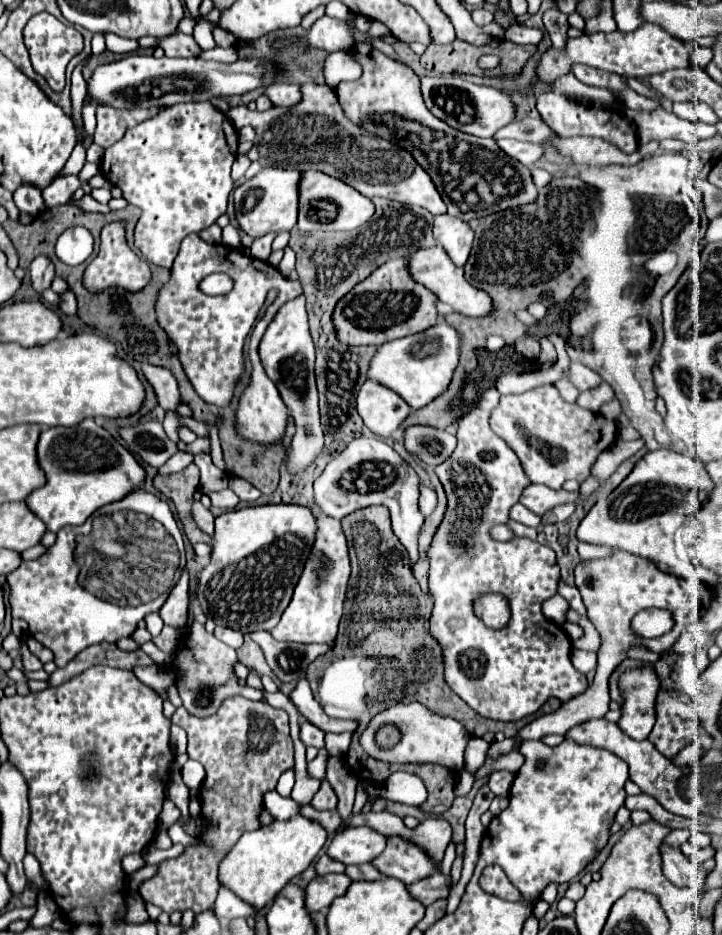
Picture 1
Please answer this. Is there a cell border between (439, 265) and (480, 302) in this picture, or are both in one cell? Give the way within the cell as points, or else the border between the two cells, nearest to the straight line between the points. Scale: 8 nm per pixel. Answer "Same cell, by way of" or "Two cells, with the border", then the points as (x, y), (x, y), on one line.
Same cell, by way of (460, 284)

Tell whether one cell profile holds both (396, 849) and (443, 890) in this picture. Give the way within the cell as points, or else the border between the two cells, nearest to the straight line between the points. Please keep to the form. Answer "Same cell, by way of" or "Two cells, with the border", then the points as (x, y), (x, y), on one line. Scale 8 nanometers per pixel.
Two cells, with the border (406, 885), (412, 884), (413, 882), (418, 882), (419, 880), (426, 878), (427, 876), (432, 876), (438, 870)

